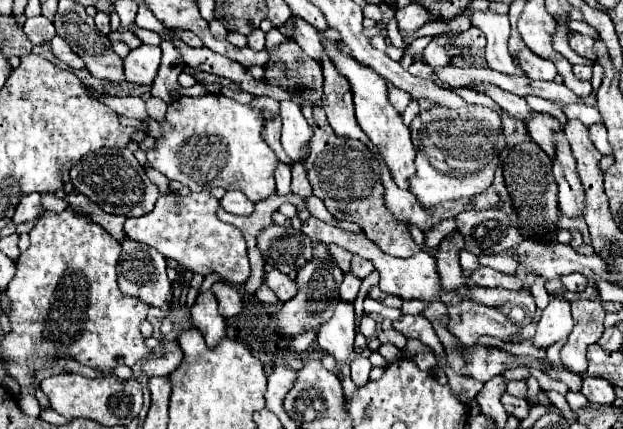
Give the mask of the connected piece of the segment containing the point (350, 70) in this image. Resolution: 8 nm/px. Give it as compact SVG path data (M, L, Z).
M320 33L320 39L322 39L322 45L324 45L328 57L336 65L336 69L350 83L350 89L352 89L352 95L354 95L354 107L356 107L358 125L362 127L362 131L370 137L370 141L378 147L378 151L386 159L386 165L390 167L390 173L392 173L394 181L398 183L398 187L406 189L408 187L408 177L416 171L414 169L414 157L416 157L416 153L414 153L414 145L412 145L412 139L410 139L410 129L402 123L400 113L394 107L390 107L386 79L382 79L374 69L370 69L370 67L358 63L354 57L346 55L340 49L338 41L326 39L322 33Z

